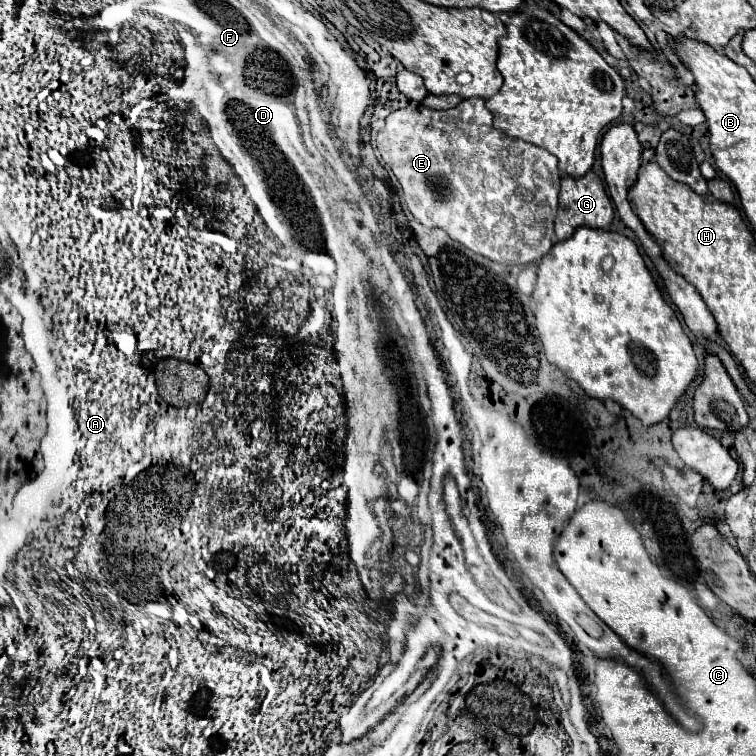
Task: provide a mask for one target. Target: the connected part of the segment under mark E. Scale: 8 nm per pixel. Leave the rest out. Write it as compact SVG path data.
M465 99L447 111L421 105L393 111L379 129L377 149L401 183L411 215L425 227L445 229L453 241L473 253L503 265L527 265L539 261L557 243L553 231L561 181L557 157L547 149L497 131L483 99Z

